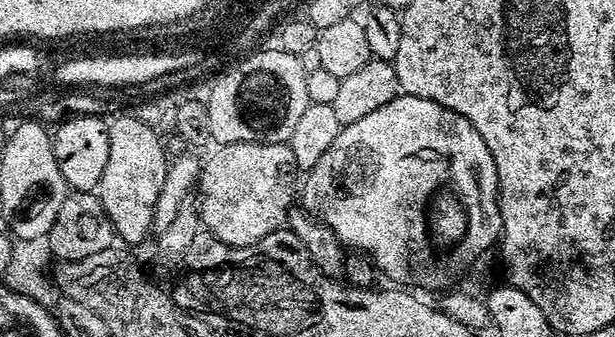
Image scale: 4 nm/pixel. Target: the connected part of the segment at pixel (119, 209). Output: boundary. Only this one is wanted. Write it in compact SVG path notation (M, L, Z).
M120 112L115 115L108 122L108 139L110 140L110 156L106 156L106 172L102 172L102 180L98 187L98 197L102 208L106 208L106 216L110 216L112 221L112 229L114 231L115 237L120 238L124 242L140 242L144 237L147 236L148 232L150 233L150 227L153 225L153 210L155 208L155 202L158 200L159 192L162 190L163 181L166 180L166 174L168 170L168 165L170 158L164 152L164 143L162 141L161 135L156 135L146 123L143 122L140 118L135 118L135 113L132 112Z

